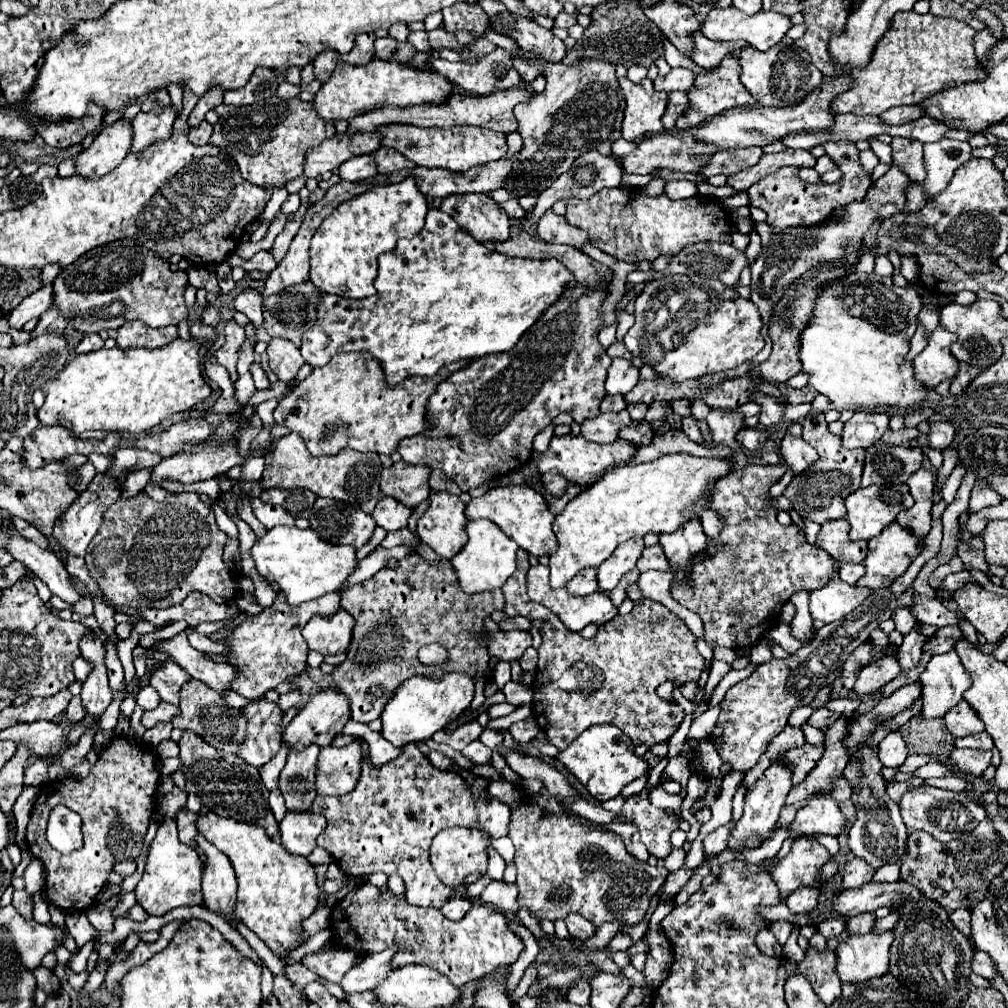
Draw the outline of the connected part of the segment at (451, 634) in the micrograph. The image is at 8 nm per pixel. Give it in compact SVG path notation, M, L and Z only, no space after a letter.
M406 555L394 569L382 567L372 579L348 587L340 597L340 607L352 613L356 625L346 661L336 665L330 675L338 691L348 697L354 721L370 723L378 719L384 703L402 681L416 675L438 677L438 671L418 661L418 649L428 643L448 647L456 659L458 673L470 677L484 675L486 681L492 677L484 621L504 607L502 591L466 595L456 585L448 559L428 563L420 555Z

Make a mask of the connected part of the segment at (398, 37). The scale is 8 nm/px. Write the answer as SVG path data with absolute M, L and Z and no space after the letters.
M396 23L396 25L392 25L390 27L390 31L388 31L388 35L400 45L400 43L404 43L406 41L406 37L408 37L408 33L410 33L410 29L406 27L406 25L402 25L402 23Z

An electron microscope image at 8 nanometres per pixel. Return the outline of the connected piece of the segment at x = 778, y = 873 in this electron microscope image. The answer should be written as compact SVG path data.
M794 839L790 853L782 857L772 871L772 877L776 877L776 883L780 885L782 899L794 893L798 887L820 887L822 883L816 879L816 875L826 861L830 861L830 853L816 839Z

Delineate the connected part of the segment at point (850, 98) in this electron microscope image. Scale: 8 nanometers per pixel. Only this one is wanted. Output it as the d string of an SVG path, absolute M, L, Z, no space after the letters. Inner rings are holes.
M914 11L896 13L888 33L876 43L866 67L854 67L852 87L838 95L830 111L854 115L882 115L898 105L916 105L924 99L964 83L984 81L984 69L974 55L972 37L976 31L962 21L936 15L918 15Z

